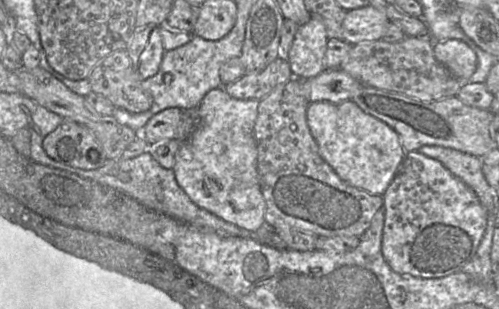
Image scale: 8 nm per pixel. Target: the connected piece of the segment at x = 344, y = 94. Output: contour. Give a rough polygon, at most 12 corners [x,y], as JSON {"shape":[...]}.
{"shape":[[340,69],[300,79],[310,103],[350,101],[361,82]]}

